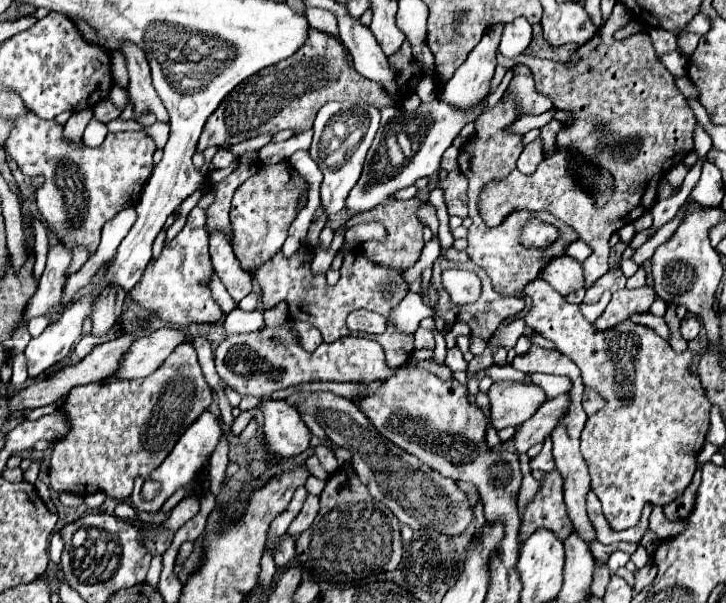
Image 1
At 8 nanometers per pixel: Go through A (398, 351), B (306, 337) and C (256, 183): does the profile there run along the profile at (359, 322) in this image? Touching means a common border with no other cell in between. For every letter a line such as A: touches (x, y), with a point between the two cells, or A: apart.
A: touches (386, 326)
B: apart
C: apart

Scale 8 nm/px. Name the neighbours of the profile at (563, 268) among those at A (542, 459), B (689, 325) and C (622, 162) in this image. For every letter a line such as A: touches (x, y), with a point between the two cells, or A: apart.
A: apart
B: apart
C: touches (583, 275)

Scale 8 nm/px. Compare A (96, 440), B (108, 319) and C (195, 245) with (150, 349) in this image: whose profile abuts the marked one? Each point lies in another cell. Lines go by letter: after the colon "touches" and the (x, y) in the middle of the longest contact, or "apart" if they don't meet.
A: touches (153, 370)
B: apart
C: touches (176, 325)

